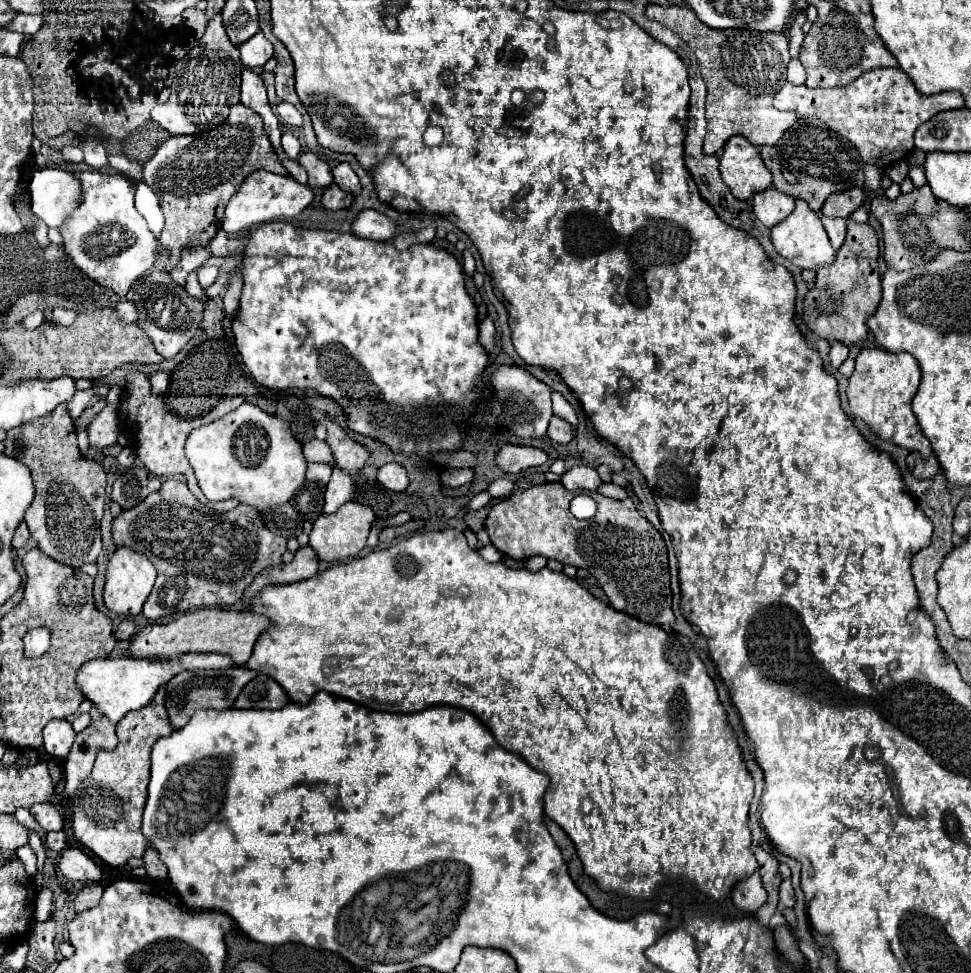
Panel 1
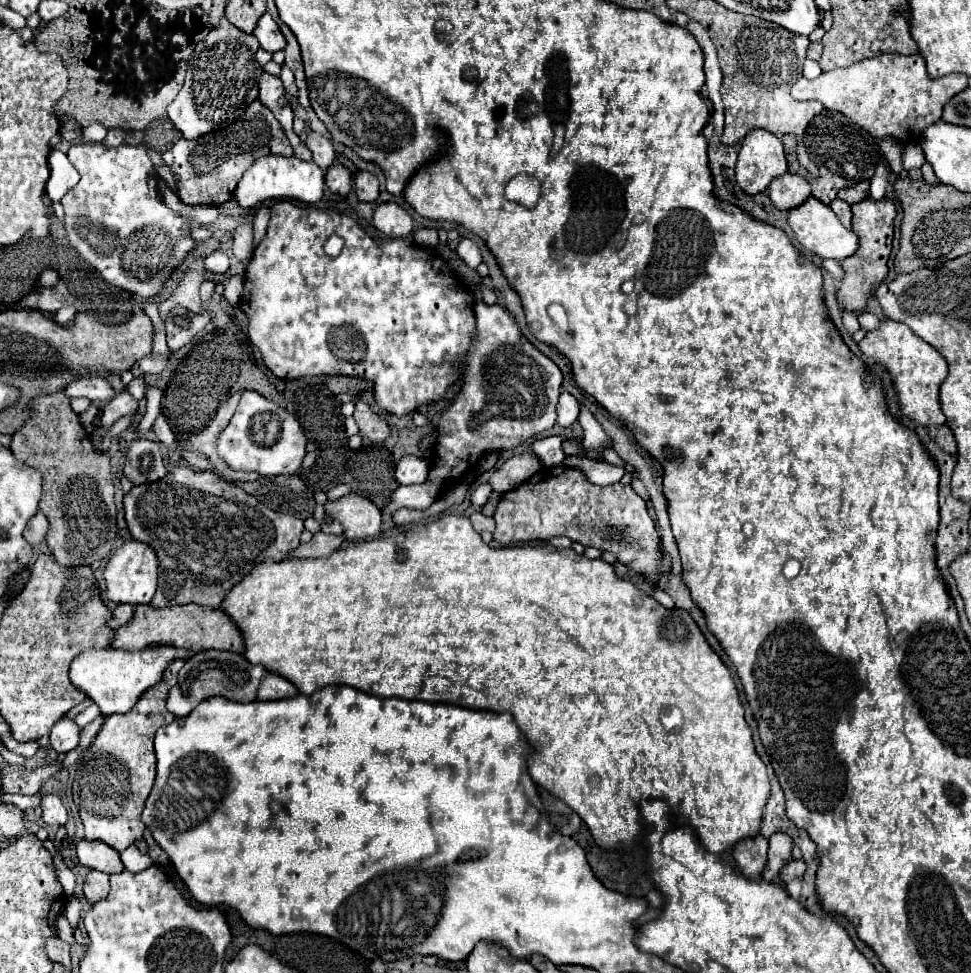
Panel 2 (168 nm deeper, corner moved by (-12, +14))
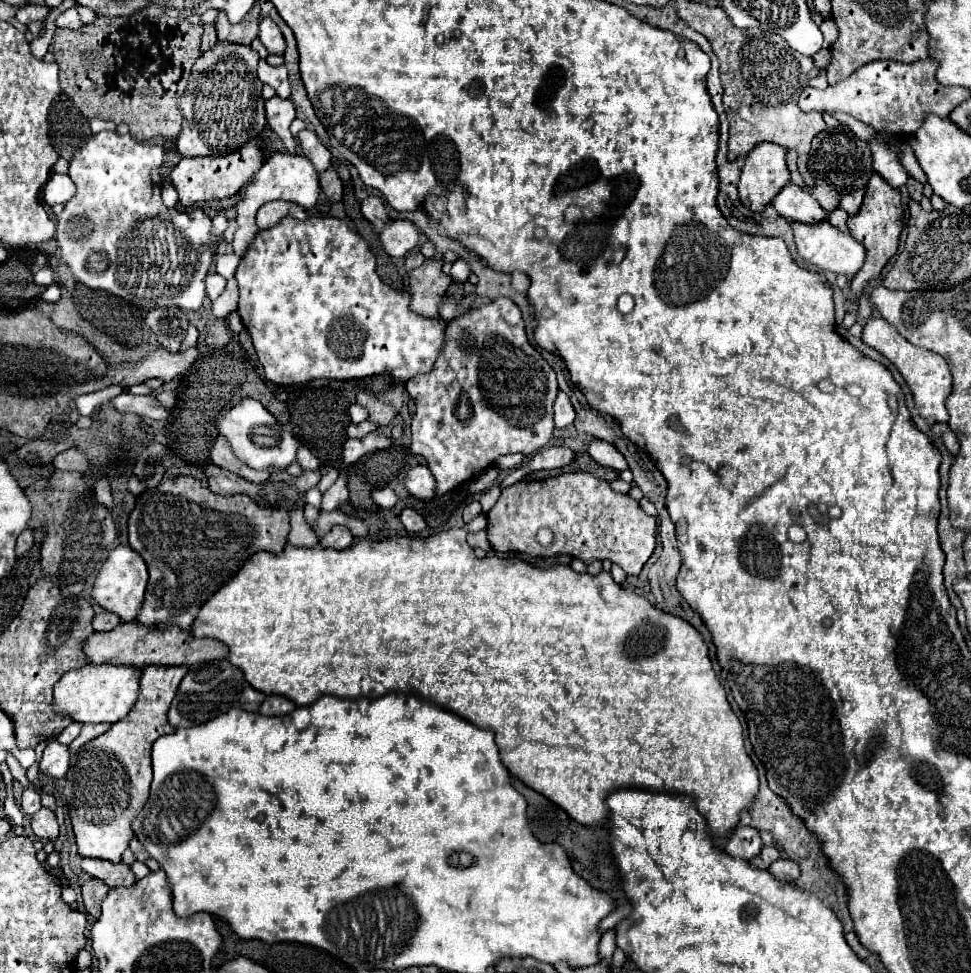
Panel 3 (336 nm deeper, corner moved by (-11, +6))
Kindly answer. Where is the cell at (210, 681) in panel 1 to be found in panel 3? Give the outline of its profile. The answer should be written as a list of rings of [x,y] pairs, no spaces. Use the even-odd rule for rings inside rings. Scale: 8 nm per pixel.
[[[211,660],[211,662],[195,664],[189,668],[187,676],[179,684],[179,690],[171,702],[169,724],[175,728],[191,728],[215,718],[217,714],[227,712],[229,708],[243,708],[247,712],[257,712],[263,698],[265,696],[255,688],[251,688],[245,682],[243,672],[231,666],[229,660]]]

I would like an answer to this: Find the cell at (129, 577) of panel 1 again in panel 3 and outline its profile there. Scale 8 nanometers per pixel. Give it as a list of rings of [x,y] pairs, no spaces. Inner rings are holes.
[[[117,546],[115,550],[109,552],[105,564],[101,566],[97,580],[93,584],[91,596],[103,610],[117,614],[123,622],[131,622],[131,620],[135,620],[135,614],[139,612],[139,606],[143,602],[147,578],[149,578],[147,566],[145,566],[143,558],[135,550],[131,550],[131,546]]]

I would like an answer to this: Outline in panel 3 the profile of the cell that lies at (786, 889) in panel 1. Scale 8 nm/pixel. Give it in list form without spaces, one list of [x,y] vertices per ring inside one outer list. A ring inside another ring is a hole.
[[[785,858],[775,860],[775,862],[769,866],[769,870],[771,870],[771,874],[775,874],[775,878],[787,880],[787,882],[797,880],[797,876],[799,876],[799,864],[795,864],[793,860],[785,860]]]

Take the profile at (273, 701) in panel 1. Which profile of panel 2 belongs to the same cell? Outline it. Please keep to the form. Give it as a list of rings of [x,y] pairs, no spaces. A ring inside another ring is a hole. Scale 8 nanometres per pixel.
[[[268,672],[264,676],[264,680],[260,682],[260,688],[258,688],[258,698],[260,700],[278,700],[278,698],[292,698],[296,696],[298,690],[292,682],[288,682],[286,678],[278,676],[278,674],[272,674]]]

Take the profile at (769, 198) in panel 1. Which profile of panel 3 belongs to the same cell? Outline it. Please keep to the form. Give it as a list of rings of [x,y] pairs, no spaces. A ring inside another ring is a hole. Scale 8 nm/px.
[[[787,184],[773,200],[773,206],[779,214],[783,214],[785,218],[793,220],[793,222],[803,222],[803,224],[817,224],[825,220],[825,212],[819,206],[819,202],[815,202],[811,198],[811,194],[807,194],[805,190],[801,190],[795,184]]]

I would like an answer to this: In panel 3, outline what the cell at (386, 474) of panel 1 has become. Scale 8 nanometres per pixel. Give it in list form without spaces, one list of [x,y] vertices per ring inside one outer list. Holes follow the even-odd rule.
[[[427,466],[411,468],[405,478],[405,486],[409,494],[413,494],[419,500],[431,500],[435,496],[435,478]]]

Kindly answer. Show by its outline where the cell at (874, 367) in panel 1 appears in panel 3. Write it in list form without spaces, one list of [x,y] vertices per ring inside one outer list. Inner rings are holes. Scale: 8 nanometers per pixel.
[[[869,318],[865,328],[863,328],[863,334],[861,334],[861,340],[865,344],[869,344],[871,348],[879,350],[885,358],[889,358],[897,368],[899,372],[903,374],[903,378],[907,380],[913,396],[915,396],[915,406],[919,410],[919,414],[929,422],[929,424],[935,424],[935,422],[947,422],[949,420],[949,412],[945,408],[945,400],[947,396],[951,394],[951,372],[949,372],[949,366],[945,362],[943,356],[935,354],[935,352],[929,352],[925,348],[919,348],[919,346],[913,346],[909,340],[905,340],[897,330],[895,326],[891,326],[887,320],[883,318]]]

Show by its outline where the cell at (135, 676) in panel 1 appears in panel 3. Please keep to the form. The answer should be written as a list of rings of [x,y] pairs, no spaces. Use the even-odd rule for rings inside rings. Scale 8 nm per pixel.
[[[85,664],[79,670],[63,674],[61,680],[55,684],[53,710],[81,724],[97,724],[97,722],[115,724],[121,718],[125,718],[131,706],[135,704],[135,698],[139,694],[139,674],[141,670],[133,666]]]

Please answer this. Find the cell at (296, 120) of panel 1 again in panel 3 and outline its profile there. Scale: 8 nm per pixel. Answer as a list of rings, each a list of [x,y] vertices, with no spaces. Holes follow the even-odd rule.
[[[259,60],[259,68],[257,68],[257,76],[263,84],[275,88],[279,98],[289,98],[291,88],[289,88],[289,80],[287,80],[287,68],[285,66],[271,66],[267,60]]]

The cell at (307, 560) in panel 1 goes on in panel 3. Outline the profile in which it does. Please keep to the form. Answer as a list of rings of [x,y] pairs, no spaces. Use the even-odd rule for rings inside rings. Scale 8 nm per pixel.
[[[333,526],[333,530],[325,538],[321,538],[321,544],[343,550],[353,544],[353,534],[349,532],[347,526]]]

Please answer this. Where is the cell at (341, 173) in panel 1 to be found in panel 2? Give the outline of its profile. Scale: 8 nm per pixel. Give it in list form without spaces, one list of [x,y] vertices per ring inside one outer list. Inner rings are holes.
[[[356,170],[354,186],[358,200],[362,202],[374,202],[378,198],[378,178],[368,170]]]

